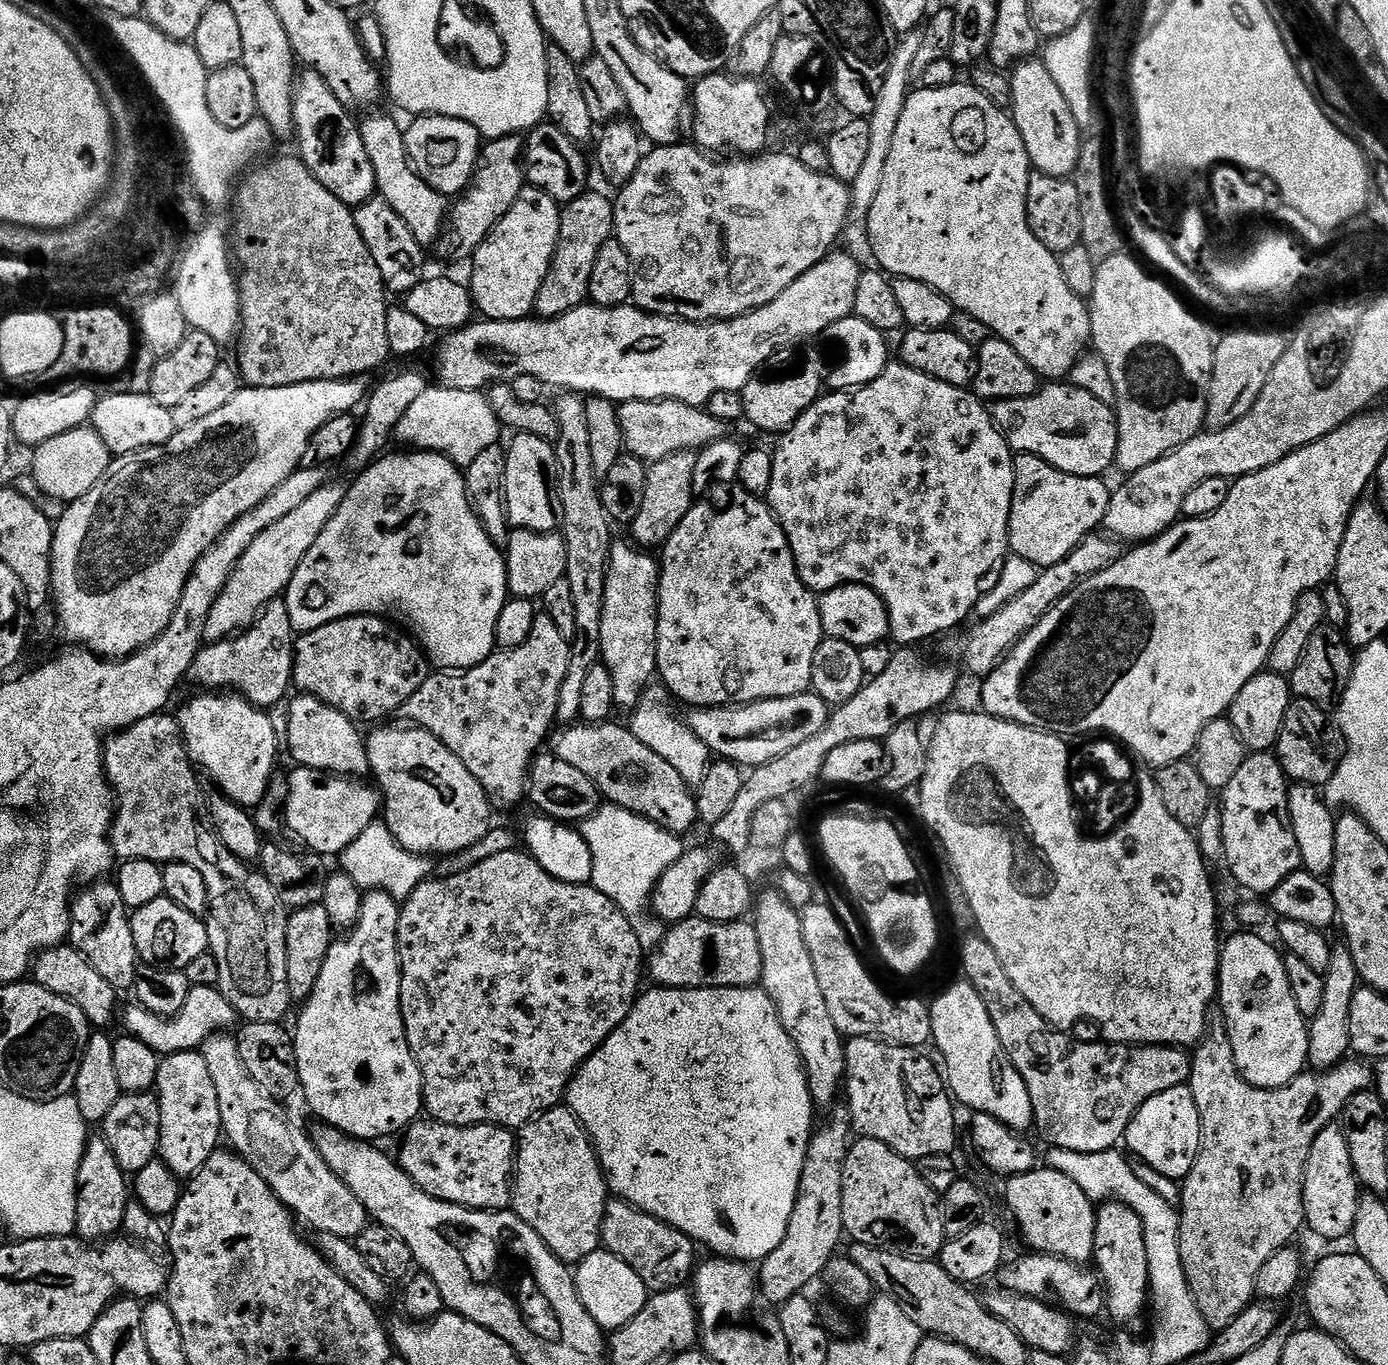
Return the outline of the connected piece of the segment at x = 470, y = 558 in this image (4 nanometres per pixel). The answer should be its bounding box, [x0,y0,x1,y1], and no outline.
[286,450,510,670]

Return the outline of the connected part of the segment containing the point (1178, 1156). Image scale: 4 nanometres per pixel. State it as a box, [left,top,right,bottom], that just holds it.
[1123,1086,1200,1182]

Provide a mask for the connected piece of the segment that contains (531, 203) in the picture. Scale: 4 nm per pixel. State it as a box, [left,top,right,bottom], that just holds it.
[470,186,561,320]

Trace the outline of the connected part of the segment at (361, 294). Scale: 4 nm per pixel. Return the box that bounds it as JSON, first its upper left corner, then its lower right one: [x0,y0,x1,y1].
[230,155,390,388]

